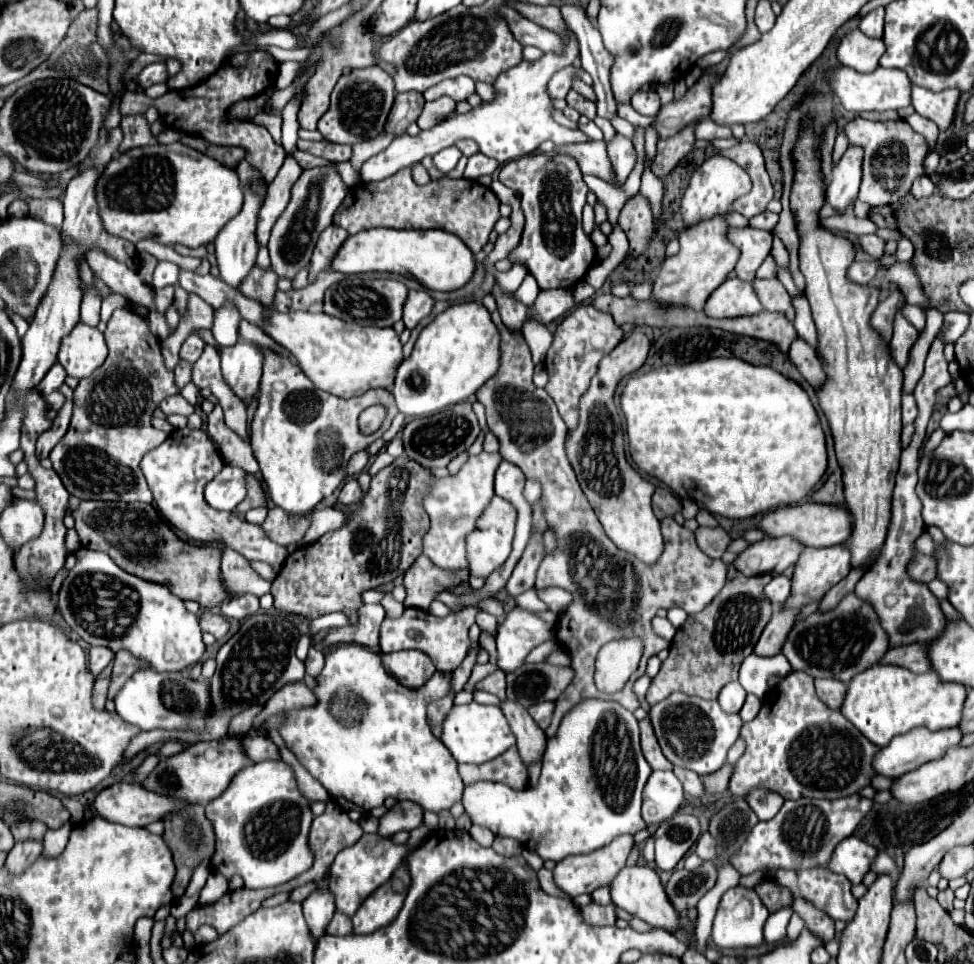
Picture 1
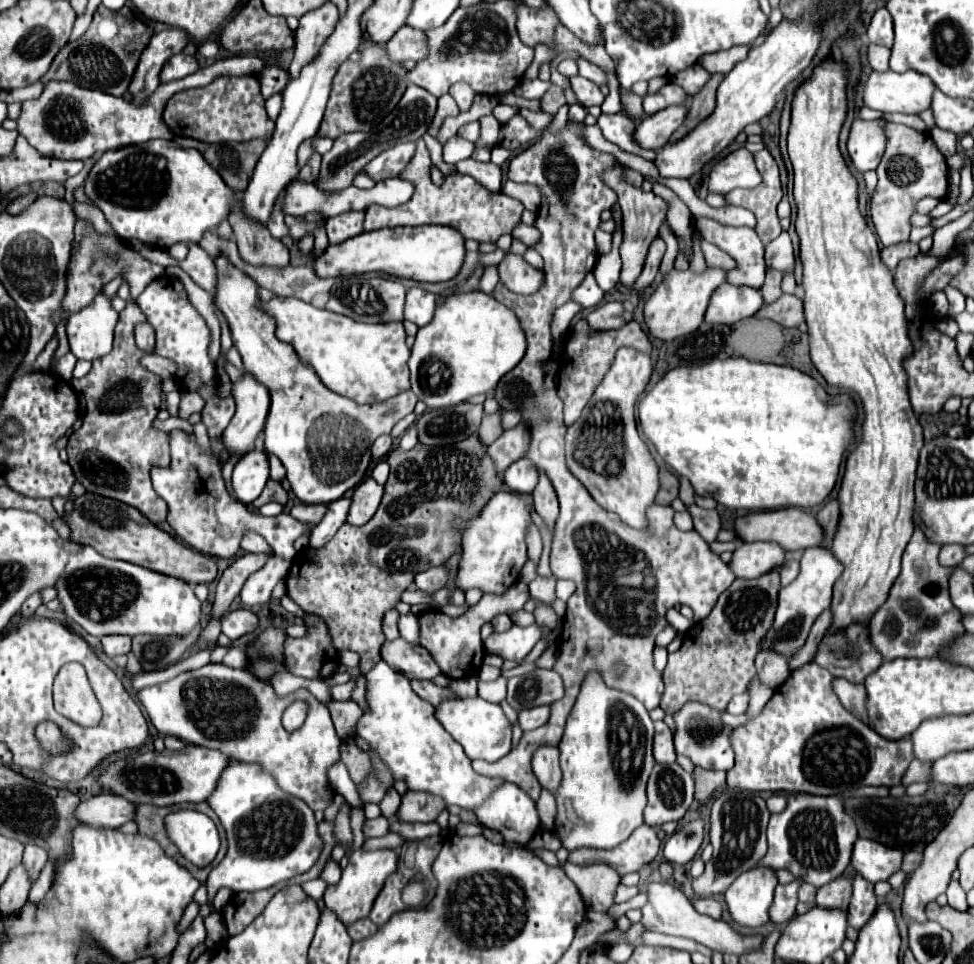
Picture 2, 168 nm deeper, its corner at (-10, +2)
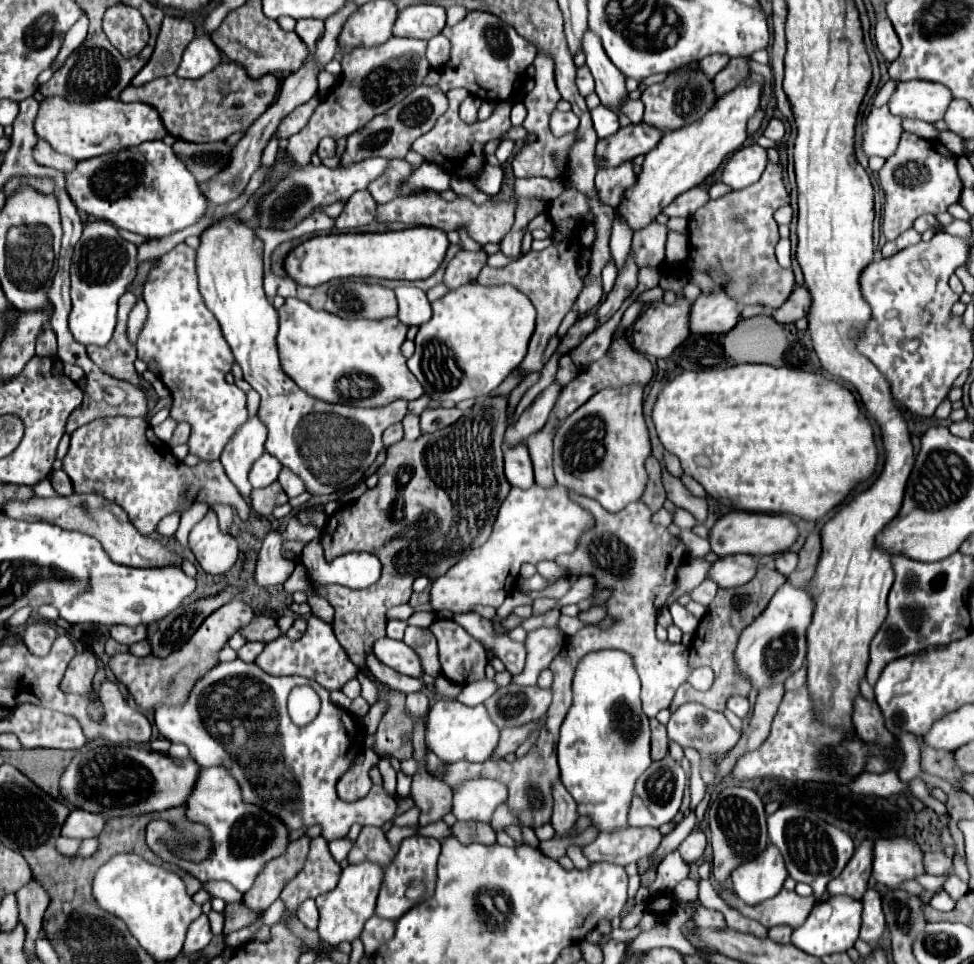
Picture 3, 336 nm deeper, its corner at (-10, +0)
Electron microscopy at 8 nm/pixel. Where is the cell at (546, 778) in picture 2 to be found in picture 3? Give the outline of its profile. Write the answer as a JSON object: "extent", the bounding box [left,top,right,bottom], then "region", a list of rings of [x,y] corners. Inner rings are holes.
{"extent":[551,780,577,836],"region":[[[561,780],[553,784],[553,816],[551,824],[559,836],[569,836],[573,824],[577,820],[577,806],[573,804],[571,794],[563,786]]]}

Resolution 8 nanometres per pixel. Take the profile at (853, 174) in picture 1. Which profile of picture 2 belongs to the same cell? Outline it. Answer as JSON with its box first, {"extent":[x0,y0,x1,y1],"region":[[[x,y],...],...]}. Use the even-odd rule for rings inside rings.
{"extent":[847,118,887,172],"region":[[[861,118],[853,120],[847,150],[859,172],[875,170],[877,164],[881,162],[881,156],[883,156],[885,144],[887,144],[883,126],[887,126],[885,118],[877,118],[877,120],[869,120],[869,122],[861,120]]]}

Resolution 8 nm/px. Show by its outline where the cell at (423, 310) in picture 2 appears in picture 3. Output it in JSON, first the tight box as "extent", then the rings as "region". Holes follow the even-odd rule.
{"extent":[395,286,431,326],"region":[[[399,286],[395,288],[399,302],[399,320],[407,326],[421,326],[431,320],[431,304],[423,290],[415,286]]]}

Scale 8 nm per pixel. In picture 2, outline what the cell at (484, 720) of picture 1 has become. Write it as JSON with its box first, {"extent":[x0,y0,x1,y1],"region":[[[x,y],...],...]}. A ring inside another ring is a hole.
{"extent":[435,696,511,762],"region":[[[479,696],[453,698],[451,702],[441,702],[435,708],[435,718],[451,734],[451,738],[463,746],[471,760],[479,758],[485,762],[495,762],[511,750],[511,724],[507,722],[499,704],[491,704]]]}

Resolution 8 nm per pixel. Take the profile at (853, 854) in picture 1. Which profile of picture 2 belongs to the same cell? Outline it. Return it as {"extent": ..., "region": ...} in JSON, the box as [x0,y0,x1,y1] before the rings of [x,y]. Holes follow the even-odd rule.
{"extent":[851,838,903,884],"region":[[[861,838],[855,842],[851,866],[871,884],[889,880],[891,874],[901,870],[901,862],[903,862],[903,850],[887,848],[879,842]]]}

